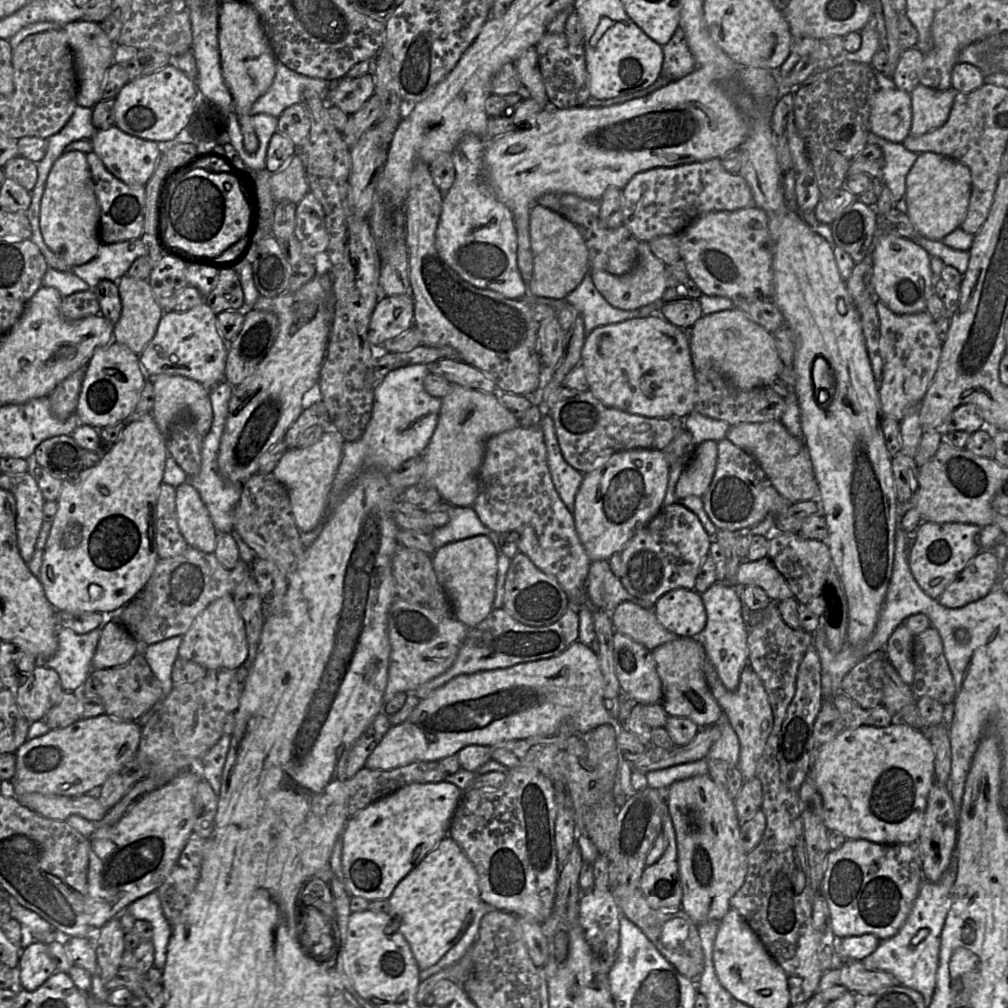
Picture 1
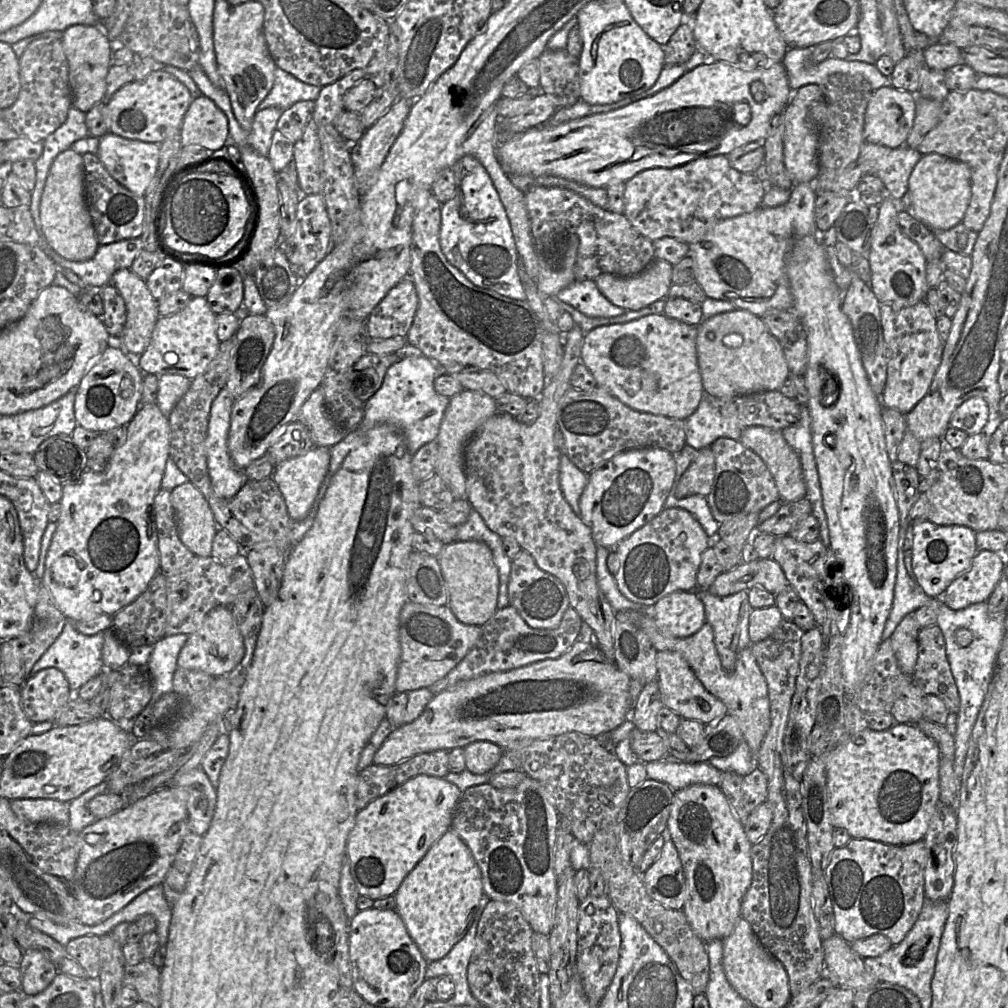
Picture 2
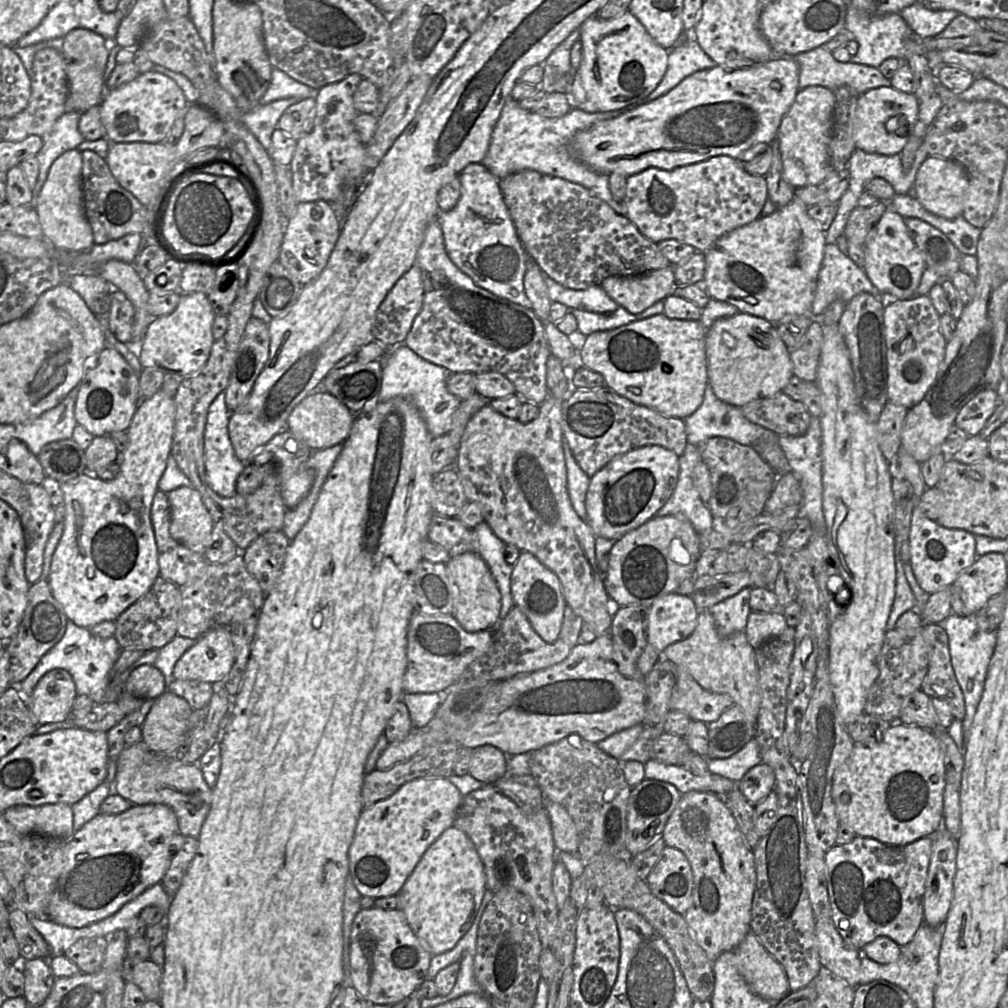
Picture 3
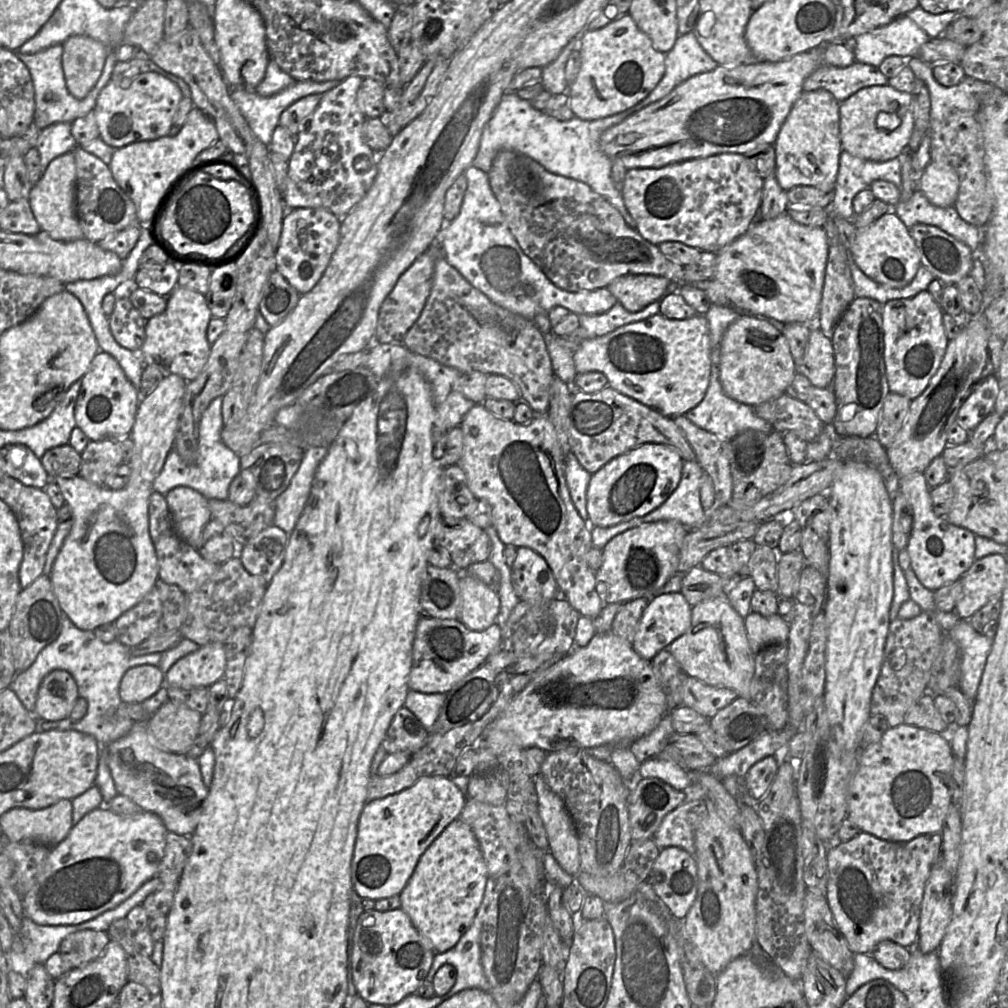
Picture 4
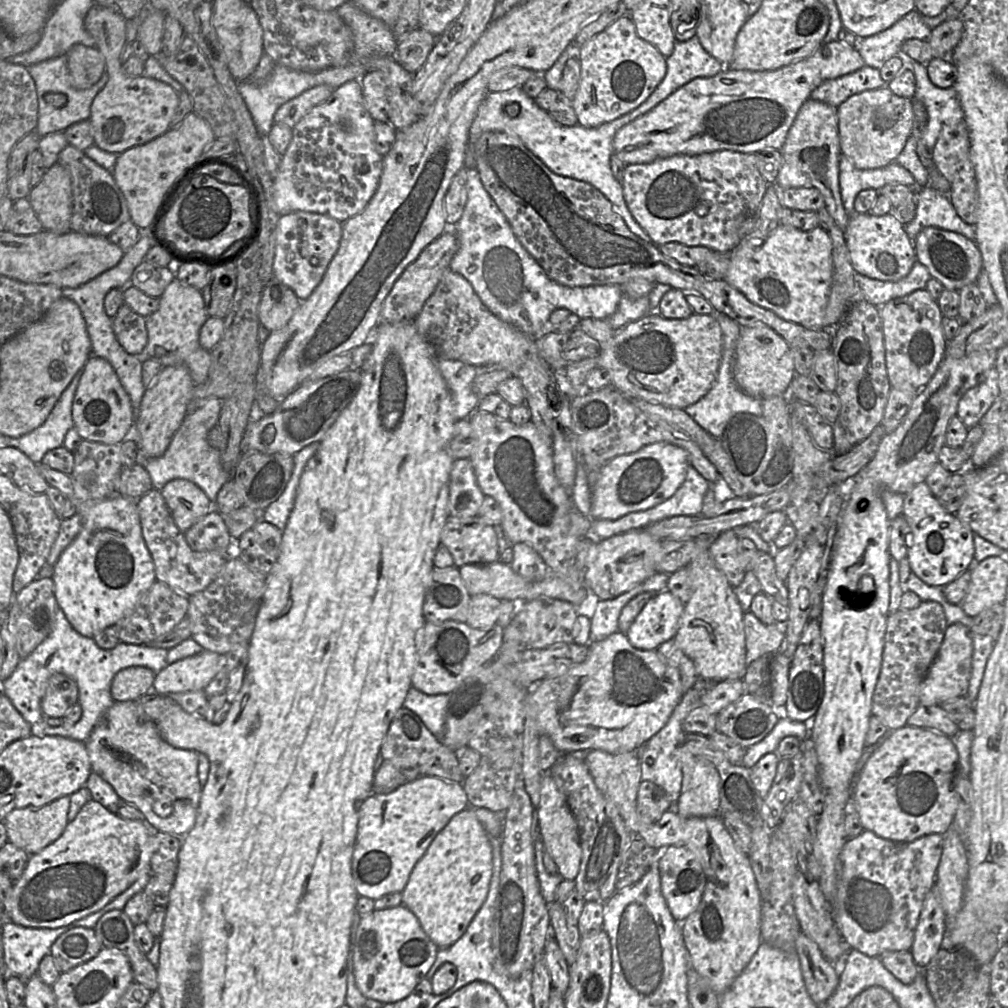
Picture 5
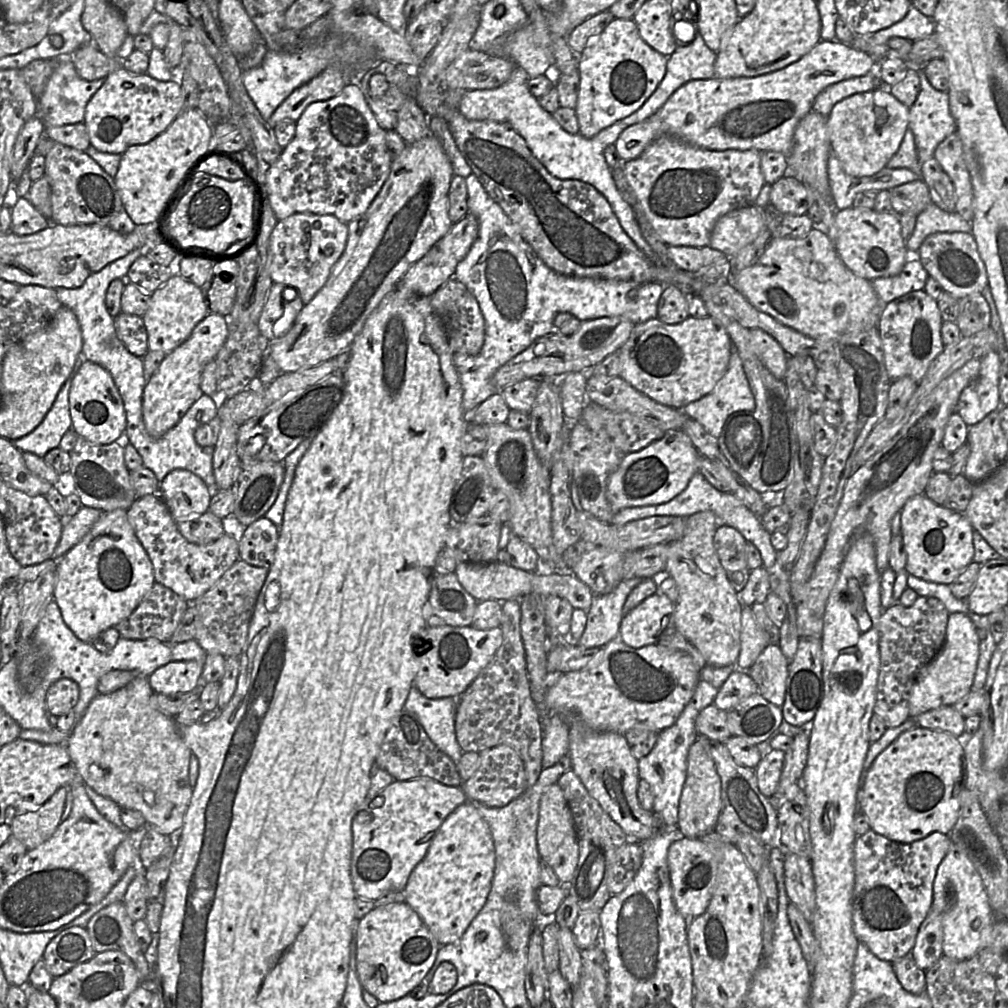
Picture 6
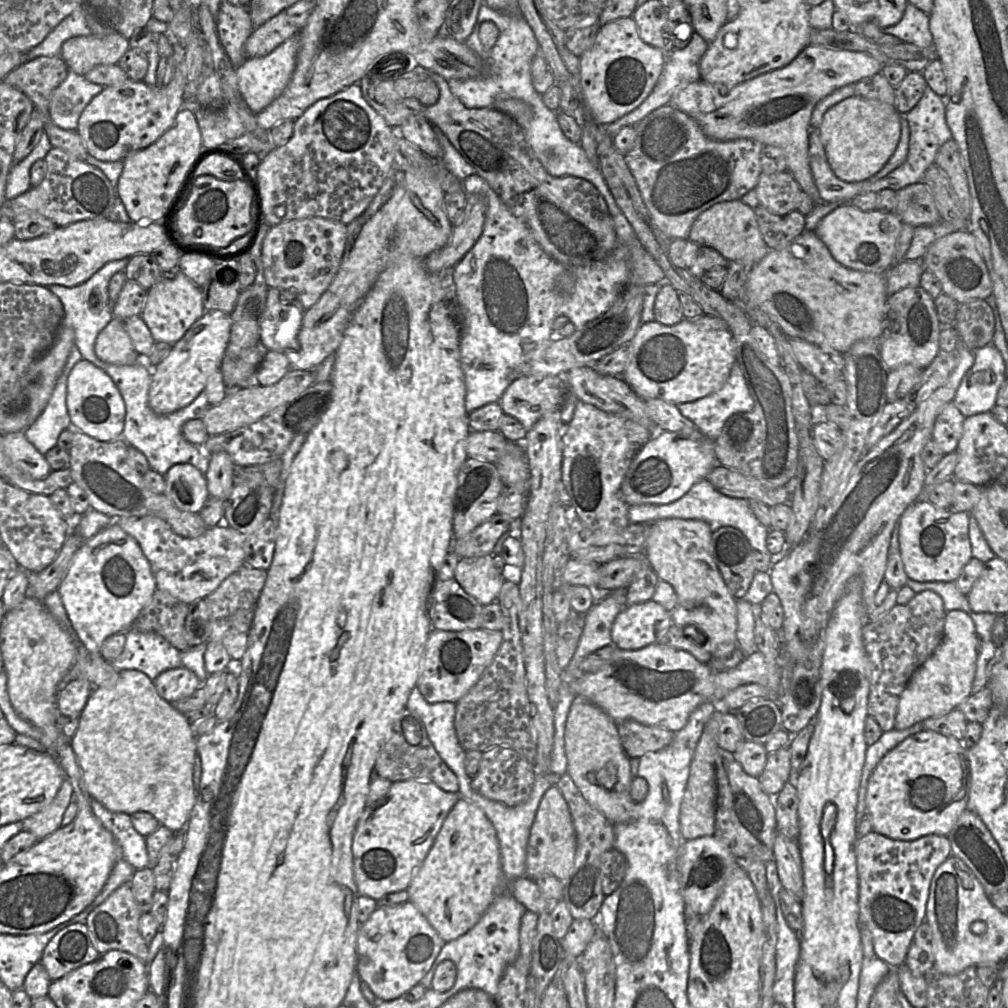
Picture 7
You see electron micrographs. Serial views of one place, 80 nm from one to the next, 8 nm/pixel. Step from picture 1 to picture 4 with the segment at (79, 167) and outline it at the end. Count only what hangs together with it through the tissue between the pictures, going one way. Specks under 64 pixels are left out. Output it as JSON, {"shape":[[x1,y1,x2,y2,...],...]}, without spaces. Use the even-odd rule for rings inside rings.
{"shape":[[71,151,49,163,38,182,32,186,28,201,40,229,52,239,69,242,84,238,76,212,76,164]]}

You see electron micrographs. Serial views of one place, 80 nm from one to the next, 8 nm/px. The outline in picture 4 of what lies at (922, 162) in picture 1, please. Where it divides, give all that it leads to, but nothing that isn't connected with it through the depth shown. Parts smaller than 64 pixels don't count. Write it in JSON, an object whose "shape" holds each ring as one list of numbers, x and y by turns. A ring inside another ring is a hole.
{"shape":[[931,161,918,180,918,190,923,192,931,204,952,207,958,196,959,183,959,176,954,169]]}

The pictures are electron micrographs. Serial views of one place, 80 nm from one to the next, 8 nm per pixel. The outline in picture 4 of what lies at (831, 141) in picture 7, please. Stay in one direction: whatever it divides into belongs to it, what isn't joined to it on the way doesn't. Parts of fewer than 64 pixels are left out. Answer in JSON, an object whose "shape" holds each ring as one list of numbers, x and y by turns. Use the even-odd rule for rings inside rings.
{"shape":[[888,85,865,87,840,103,840,139,844,151,869,161,885,162,907,149,914,130,912,93,900,92]]}

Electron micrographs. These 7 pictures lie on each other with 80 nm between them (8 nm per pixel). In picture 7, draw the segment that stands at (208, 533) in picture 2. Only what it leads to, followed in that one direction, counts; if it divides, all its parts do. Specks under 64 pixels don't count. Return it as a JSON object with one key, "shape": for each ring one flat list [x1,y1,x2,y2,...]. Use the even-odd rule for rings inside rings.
{"shape":[[190,463,175,464,167,471,164,494,180,510,196,513,210,497,205,475]]}

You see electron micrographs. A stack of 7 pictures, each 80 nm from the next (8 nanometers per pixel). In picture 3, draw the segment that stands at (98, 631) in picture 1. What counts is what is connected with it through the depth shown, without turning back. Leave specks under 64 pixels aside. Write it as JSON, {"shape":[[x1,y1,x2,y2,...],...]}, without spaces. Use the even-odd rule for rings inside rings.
{"shape":[[67,620,63,637,42,656,31,673,19,683,18,692,25,698,28,707,29,698,40,678,48,671,60,668,72,676,77,695,87,695,95,705,101,704,108,685,109,671,121,652,122,648,114,636,102,639,93,635,87,628,79,627,73,621]]}

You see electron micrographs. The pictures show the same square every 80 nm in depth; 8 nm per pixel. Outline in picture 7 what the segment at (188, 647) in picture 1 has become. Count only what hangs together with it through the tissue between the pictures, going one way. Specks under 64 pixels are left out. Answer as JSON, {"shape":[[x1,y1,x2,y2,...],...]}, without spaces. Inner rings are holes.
{"shape":[[183,666,163,671,153,681,158,694,168,703,190,696,200,685,196,674]]}

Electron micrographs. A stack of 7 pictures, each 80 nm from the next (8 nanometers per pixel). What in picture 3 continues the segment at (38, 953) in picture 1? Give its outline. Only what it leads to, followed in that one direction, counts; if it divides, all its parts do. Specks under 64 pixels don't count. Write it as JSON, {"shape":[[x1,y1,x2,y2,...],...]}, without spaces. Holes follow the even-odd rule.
{"shape":[[35,958,27,960,24,964,24,998,28,1005,40,1006,52,990,56,977,48,961]]}

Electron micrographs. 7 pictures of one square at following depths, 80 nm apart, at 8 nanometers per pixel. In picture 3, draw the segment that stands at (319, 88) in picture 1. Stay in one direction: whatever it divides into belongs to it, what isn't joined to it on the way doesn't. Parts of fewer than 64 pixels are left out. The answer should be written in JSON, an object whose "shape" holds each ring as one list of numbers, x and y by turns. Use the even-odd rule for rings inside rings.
{"shape":[[273,67,270,85,261,97,259,104,265,105,285,98,297,98,299,102,306,98,316,98,317,93,318,89,302,84,279,68]]}

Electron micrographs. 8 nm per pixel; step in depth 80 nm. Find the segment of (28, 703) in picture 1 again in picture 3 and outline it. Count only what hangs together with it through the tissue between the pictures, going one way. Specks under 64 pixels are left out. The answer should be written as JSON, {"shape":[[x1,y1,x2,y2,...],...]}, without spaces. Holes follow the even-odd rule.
{"shape":[[56,668,40,678,28,708,39,725,63,722,70,718,76,696,72,676,65,669]]}

